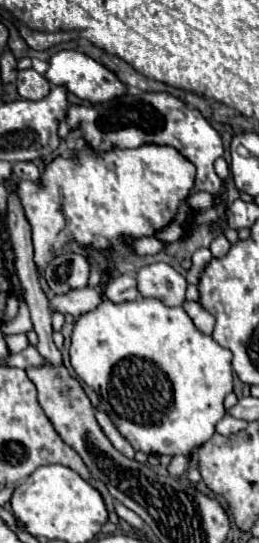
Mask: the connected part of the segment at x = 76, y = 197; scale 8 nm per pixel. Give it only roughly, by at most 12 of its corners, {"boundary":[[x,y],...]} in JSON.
{"boundary":[[172,146],[56,156],[16,182],[36,266],[132,252],[192,194]]}

